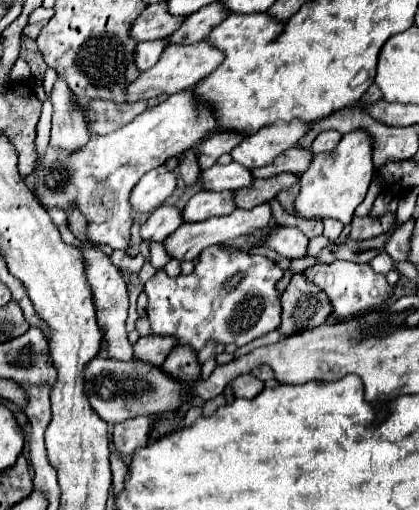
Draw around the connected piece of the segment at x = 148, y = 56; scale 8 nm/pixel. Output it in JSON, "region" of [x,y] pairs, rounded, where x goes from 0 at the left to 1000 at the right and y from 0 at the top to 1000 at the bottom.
{"region":[[[372,76],[372,80],[339,80],[325,88],[325,127],[334,139],[353,139],[372,120],[382,116],[387,100],[396,96],[401,80],[396,76]]]}

